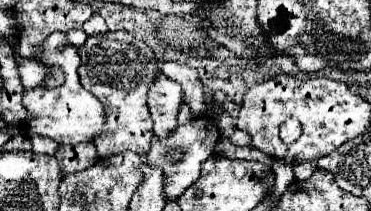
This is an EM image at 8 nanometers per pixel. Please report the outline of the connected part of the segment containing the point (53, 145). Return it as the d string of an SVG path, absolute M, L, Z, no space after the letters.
M29 134L29 140L33 144L33 152L39 152L39 154L49 154L53 156L55 150L57 150L57 142L51 142L51 138L43 138L39 134Z

